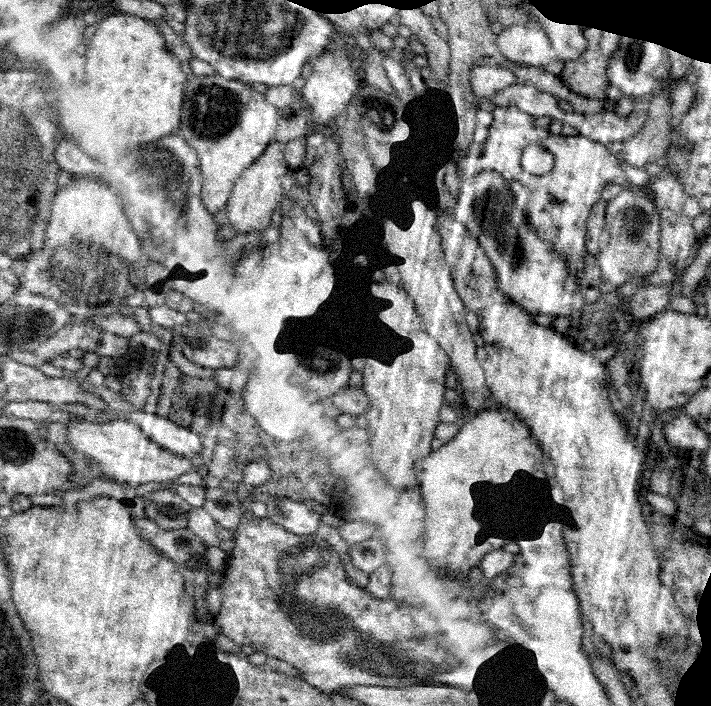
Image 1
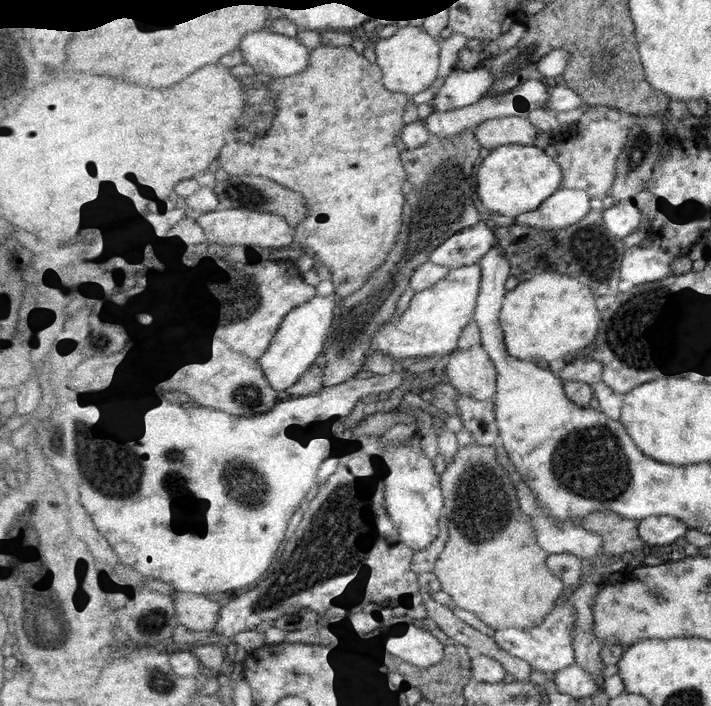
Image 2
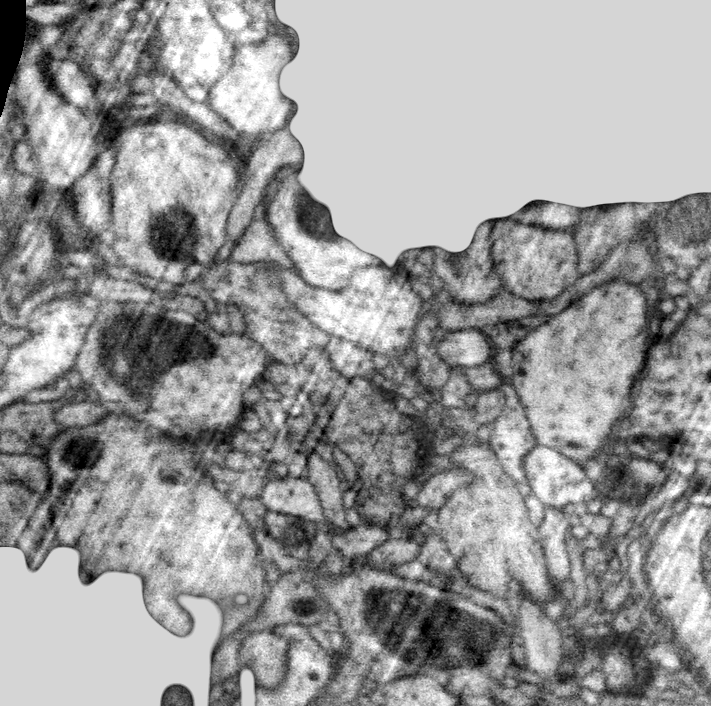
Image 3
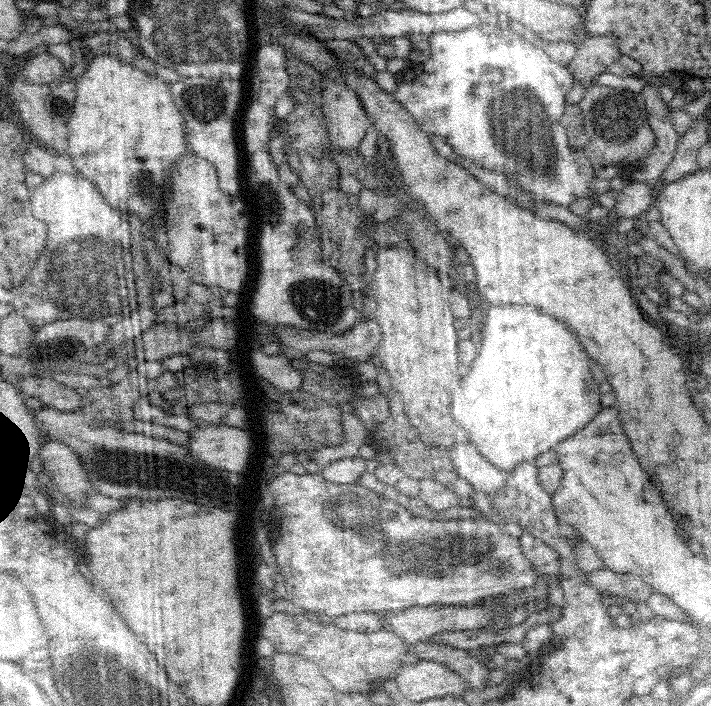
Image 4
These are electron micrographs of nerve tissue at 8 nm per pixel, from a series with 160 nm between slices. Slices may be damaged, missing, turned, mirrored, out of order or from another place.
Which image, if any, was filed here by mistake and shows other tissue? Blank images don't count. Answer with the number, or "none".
2

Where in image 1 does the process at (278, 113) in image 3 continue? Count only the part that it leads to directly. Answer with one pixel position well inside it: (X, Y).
(227, 124)

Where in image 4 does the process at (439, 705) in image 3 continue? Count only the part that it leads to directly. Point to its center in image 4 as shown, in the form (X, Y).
(420, 682)

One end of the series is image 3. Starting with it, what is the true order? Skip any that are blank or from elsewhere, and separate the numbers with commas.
3, 4, 1

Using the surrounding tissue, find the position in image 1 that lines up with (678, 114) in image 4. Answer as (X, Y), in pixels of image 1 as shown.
(698, 238)

